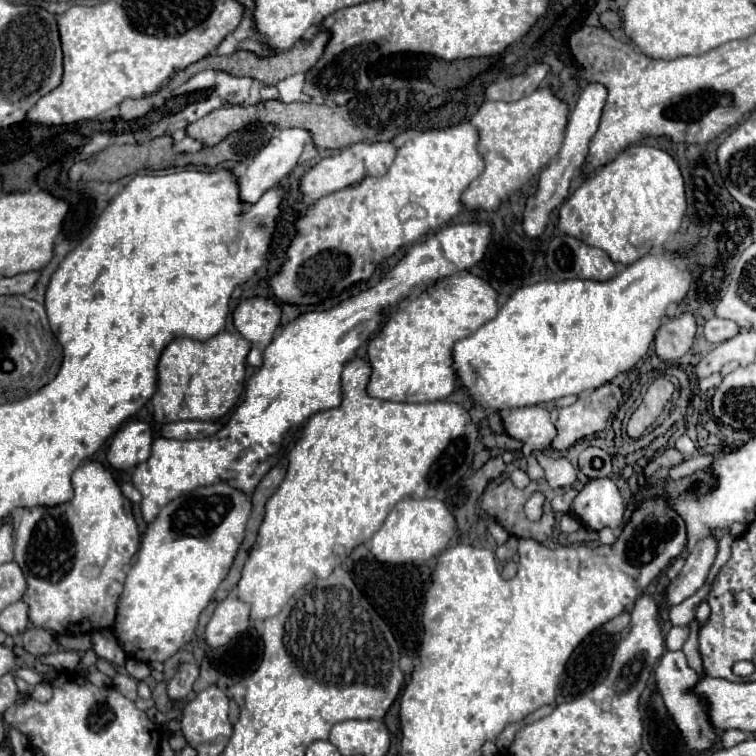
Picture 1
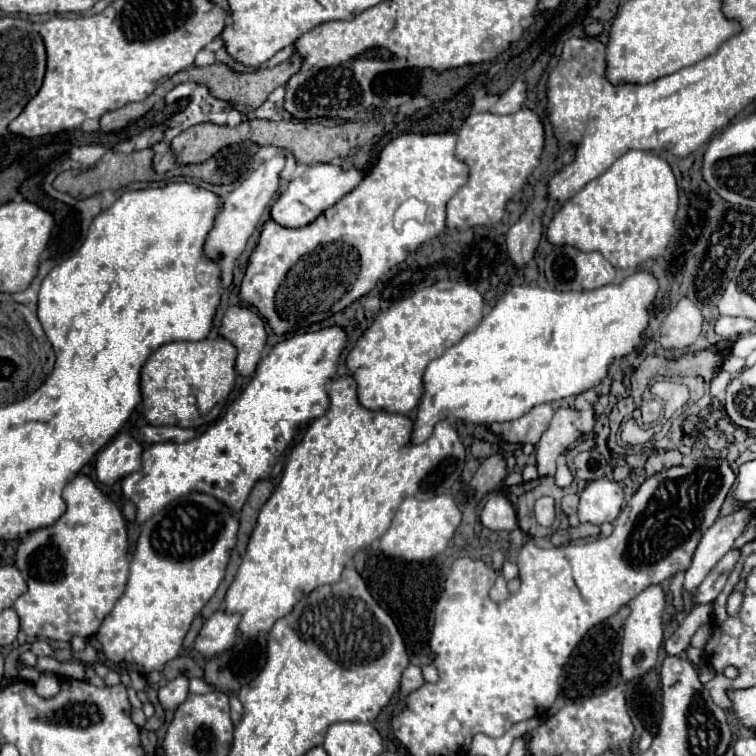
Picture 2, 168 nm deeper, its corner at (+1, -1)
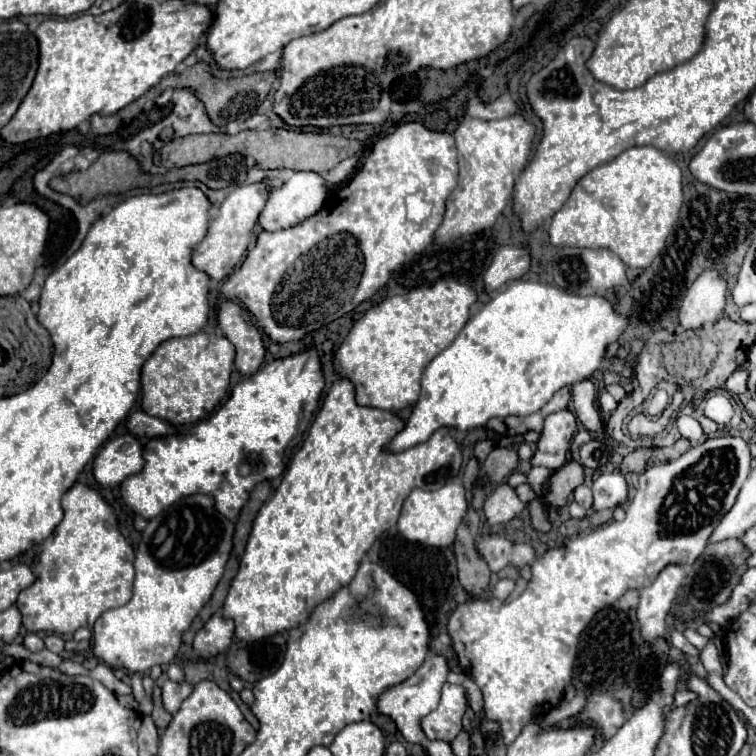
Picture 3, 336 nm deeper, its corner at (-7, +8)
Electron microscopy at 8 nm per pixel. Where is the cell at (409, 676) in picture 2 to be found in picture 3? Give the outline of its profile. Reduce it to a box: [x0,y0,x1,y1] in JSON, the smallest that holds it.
[376,654,450,746]

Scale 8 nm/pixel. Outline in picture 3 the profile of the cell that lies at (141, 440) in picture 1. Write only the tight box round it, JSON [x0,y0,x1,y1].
[94,434,144,488]

